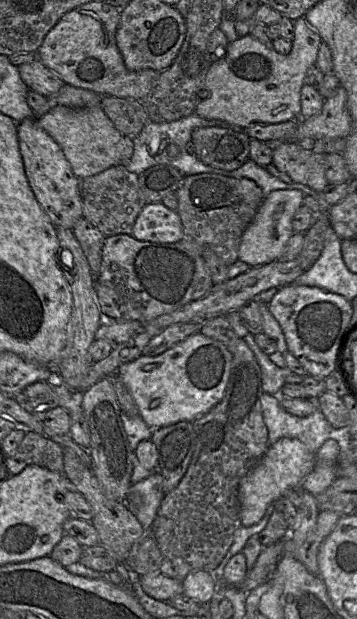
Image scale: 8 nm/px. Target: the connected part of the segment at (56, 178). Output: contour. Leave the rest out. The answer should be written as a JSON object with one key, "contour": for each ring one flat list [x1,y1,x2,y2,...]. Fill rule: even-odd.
{"contour":[[30,117,17,124,17,138,25,175,29,186,55,227,73,229,74,224,83,217,81,199,81,180,72,171,61,147,43,129,36,125,36,118]]}

